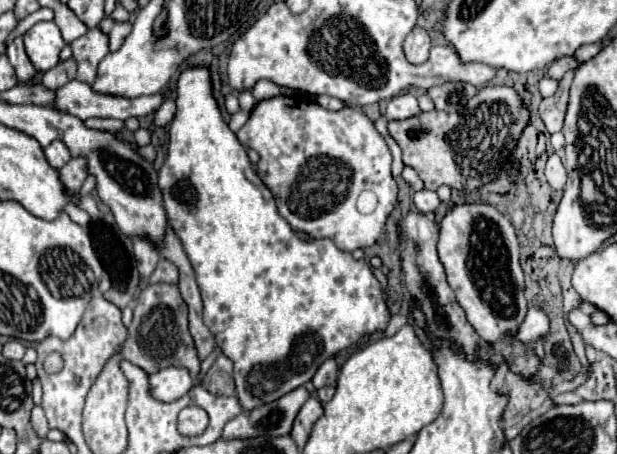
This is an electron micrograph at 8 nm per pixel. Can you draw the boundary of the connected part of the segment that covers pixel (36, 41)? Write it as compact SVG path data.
M38 22L24 34L24 46L36 70L50 70L58 64L58 54L66 42L54 22Z

